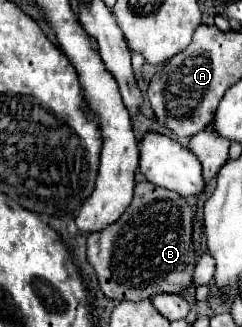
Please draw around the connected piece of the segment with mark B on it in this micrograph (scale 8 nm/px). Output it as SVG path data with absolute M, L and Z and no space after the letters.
M151 182L137 184L133 202L123 214L123 218L103 228L101 232L87 236L87 260L97 274L101 292L115 302L121 302L121 300L139 302L155 294L179 294L191 288L193 272L197 266L195 248L193 248L193 224L195 224L195 210L187 202L187 198L167 188L155 186Z

